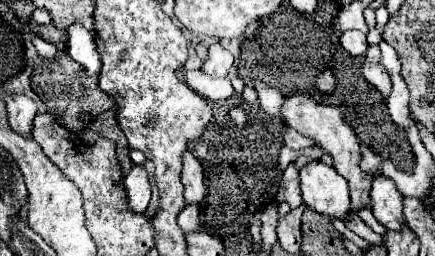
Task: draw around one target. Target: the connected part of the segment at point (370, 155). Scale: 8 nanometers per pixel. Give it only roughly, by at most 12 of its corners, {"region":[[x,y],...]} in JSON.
{"region":[[367,146],[361,148],[361,168],[379,172],[381,156],[371,152]]}

